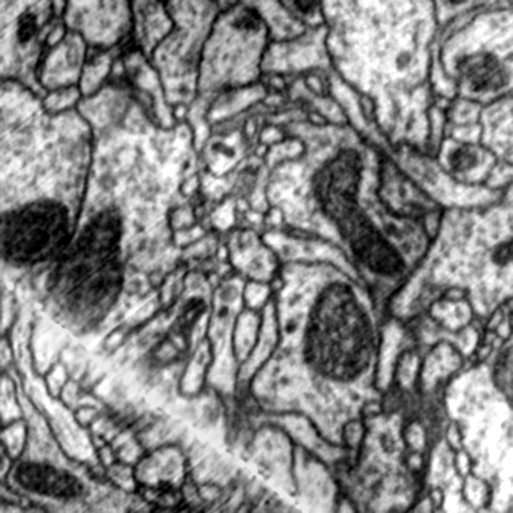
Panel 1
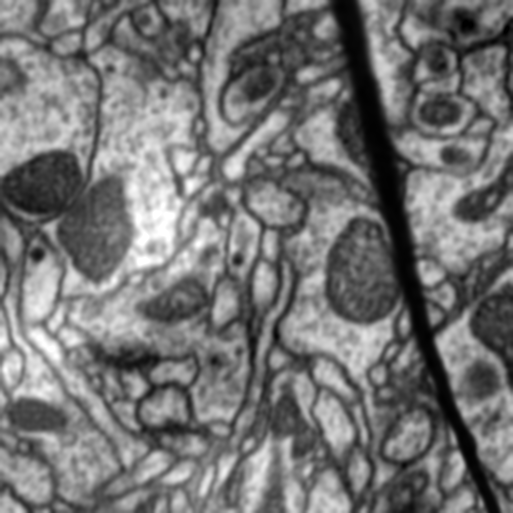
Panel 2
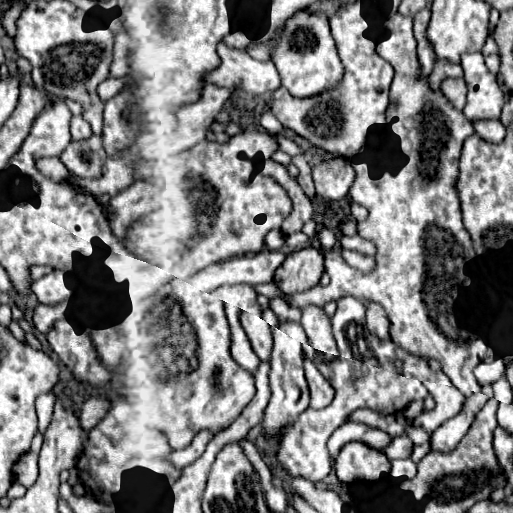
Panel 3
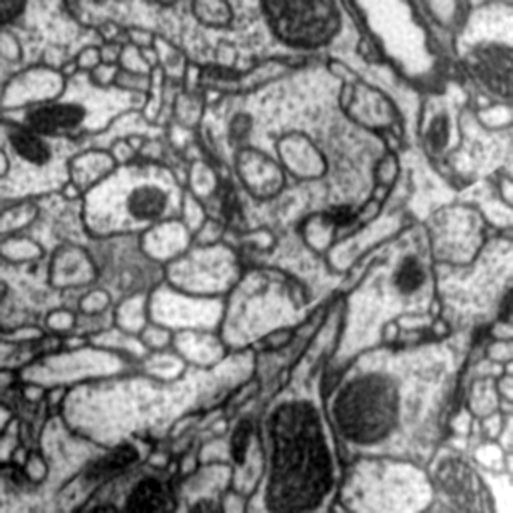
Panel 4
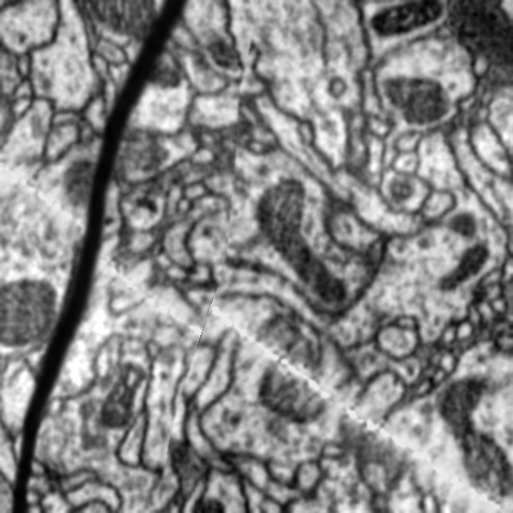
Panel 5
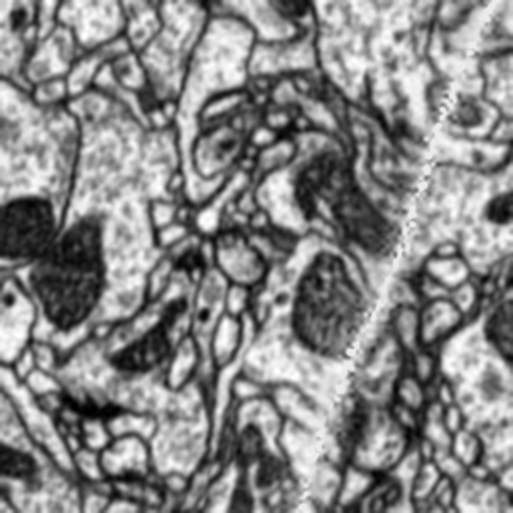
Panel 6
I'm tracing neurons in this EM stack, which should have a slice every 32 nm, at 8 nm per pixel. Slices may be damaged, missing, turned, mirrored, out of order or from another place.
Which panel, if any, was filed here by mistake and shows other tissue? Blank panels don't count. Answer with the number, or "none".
4

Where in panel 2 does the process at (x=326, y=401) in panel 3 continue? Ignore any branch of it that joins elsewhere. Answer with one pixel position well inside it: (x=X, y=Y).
(x=229, y=294)

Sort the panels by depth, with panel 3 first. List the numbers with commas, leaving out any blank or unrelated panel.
3, 5, 1, 6, 2

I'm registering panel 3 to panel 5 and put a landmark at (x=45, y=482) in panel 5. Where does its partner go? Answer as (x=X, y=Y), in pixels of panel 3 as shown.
(x=407, y=423)

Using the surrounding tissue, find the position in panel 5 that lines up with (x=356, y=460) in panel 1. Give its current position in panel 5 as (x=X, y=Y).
(x=314, y=502)

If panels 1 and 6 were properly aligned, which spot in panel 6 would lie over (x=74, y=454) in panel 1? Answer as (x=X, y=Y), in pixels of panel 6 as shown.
(x=39, y=438)

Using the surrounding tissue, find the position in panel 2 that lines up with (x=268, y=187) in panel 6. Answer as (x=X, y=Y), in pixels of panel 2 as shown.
(x=308, y=125)

